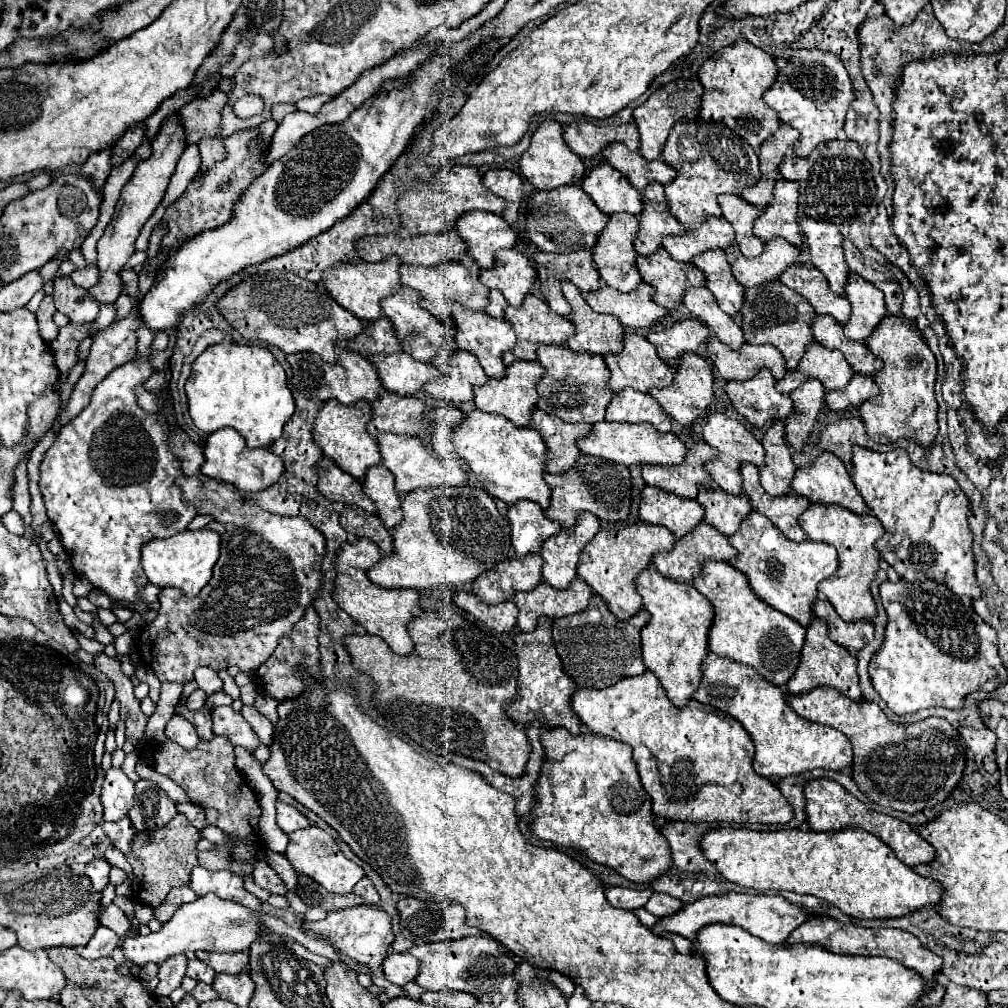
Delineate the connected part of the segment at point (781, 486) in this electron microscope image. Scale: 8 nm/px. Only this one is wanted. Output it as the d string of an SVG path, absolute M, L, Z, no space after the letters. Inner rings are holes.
M775 422L767 430L761 444L767 452L767 462L763 468L759 468L761 486L771 496L785 496L791 490L791 480L797 472L797 466L793 464L791 448L787 446L785 440L785 424Z

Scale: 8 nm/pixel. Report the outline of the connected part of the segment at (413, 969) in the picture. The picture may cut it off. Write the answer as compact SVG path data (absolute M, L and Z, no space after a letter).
M391 952L381 964L385 978L397 986L405 986L407 982L411 982L417 974L417 966L419 966L417 958L411 956L409 952L401 952L401 954Z

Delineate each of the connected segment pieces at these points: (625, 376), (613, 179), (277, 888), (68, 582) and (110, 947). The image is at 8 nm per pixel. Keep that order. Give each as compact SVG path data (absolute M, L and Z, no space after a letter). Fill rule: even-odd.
M625 334L625 350L619 352L619 354L607 354L603 356L607 368L611 370L611 378L609 378L609 388L613 392L621 392L623 388L635 388L639 392L645 392L649 394L651 388L665 388L665 386L671 386L673 380L675 380L675 368L665 364L655 346L645 340L643 336L639 334Z
M601 162L599 166L595 166L583 180L581 188L591 196L599 210L609 216L619 212L639 216L643 210L641 194L609 162Z
M255 860L255 864L253 864L253 880L261 886L261 888L265 888L265 890L269 890L271 894L279 894L279 896L283 896L285 894L285 882L277 876L277 872L267 864L267 862L263 862L263 860Z
M67 572L65 576L61 576L63 578L63 596L65 596L65 600L67 603L75 607L77 604L77 598L75 598L75 594L73 594L73 580L75 580L75 574L73 572Z
M99 926L95 936L89 940L87 946L79 948L79 952L83 954L83 958L97 958L97 956L111 956L111 952L115 950L115 946L119 944L119 938L113 930Z

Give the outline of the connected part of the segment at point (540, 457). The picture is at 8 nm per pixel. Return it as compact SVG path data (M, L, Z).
M475 410L465 416L461 426L449 426L445 422L433 424L433 448L439 450L439 436L449 438L451 450L463 458L479 482L485 486L489 496L503 500L513 506L515 502L531 500L537 502L543 510L551 504L551 486L545 482L547 472L547 444L535 428L519 428L503 416L493 416L481 410Z

